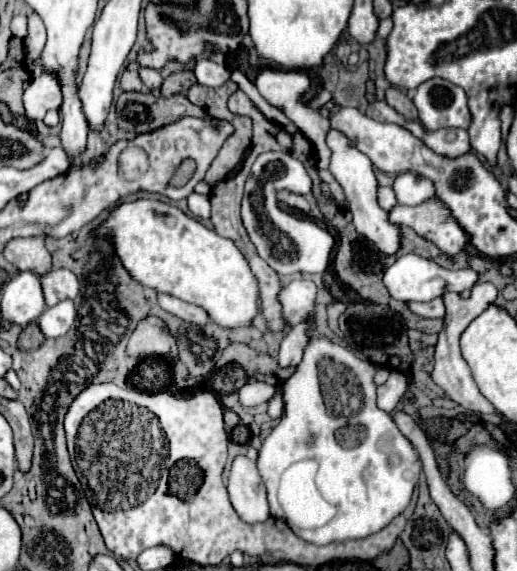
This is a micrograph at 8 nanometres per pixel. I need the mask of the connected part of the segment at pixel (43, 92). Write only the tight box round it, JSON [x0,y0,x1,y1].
[23,74,61,120]

